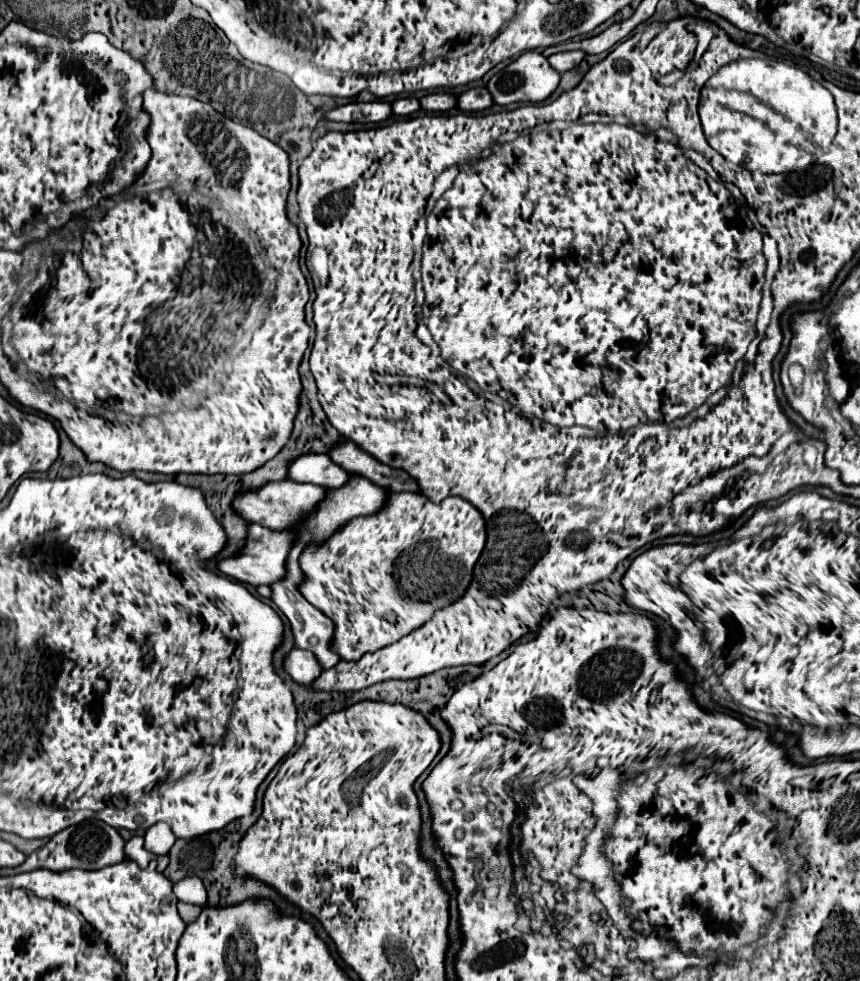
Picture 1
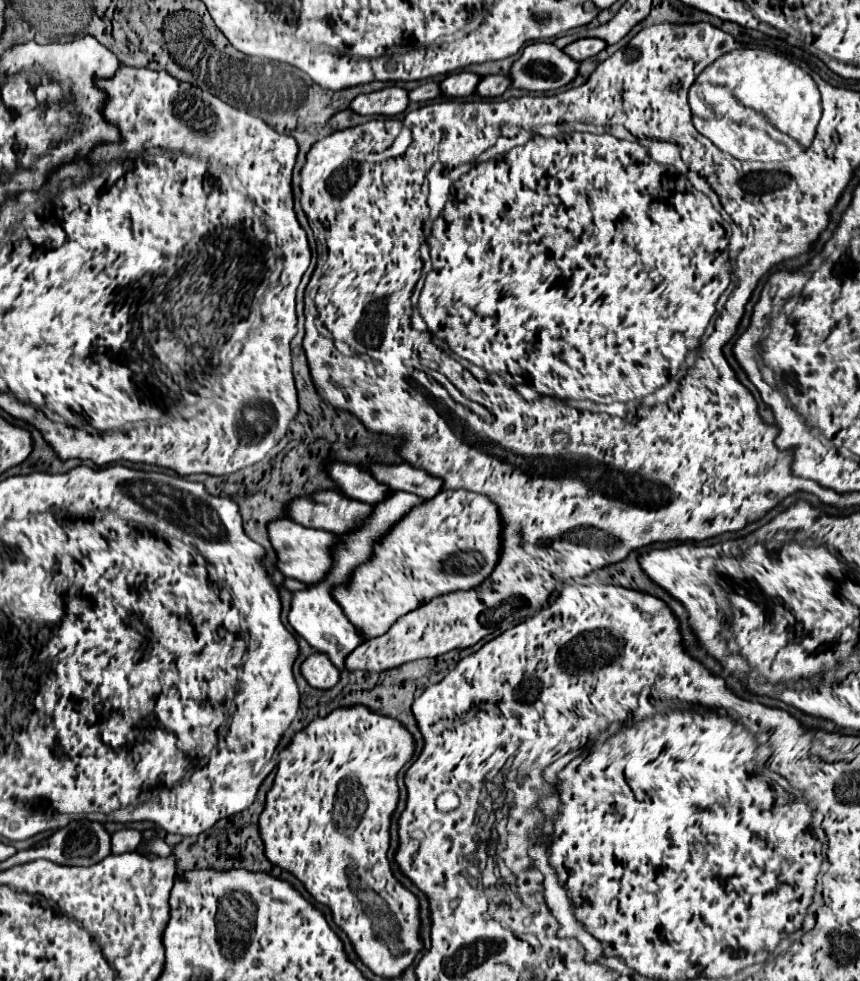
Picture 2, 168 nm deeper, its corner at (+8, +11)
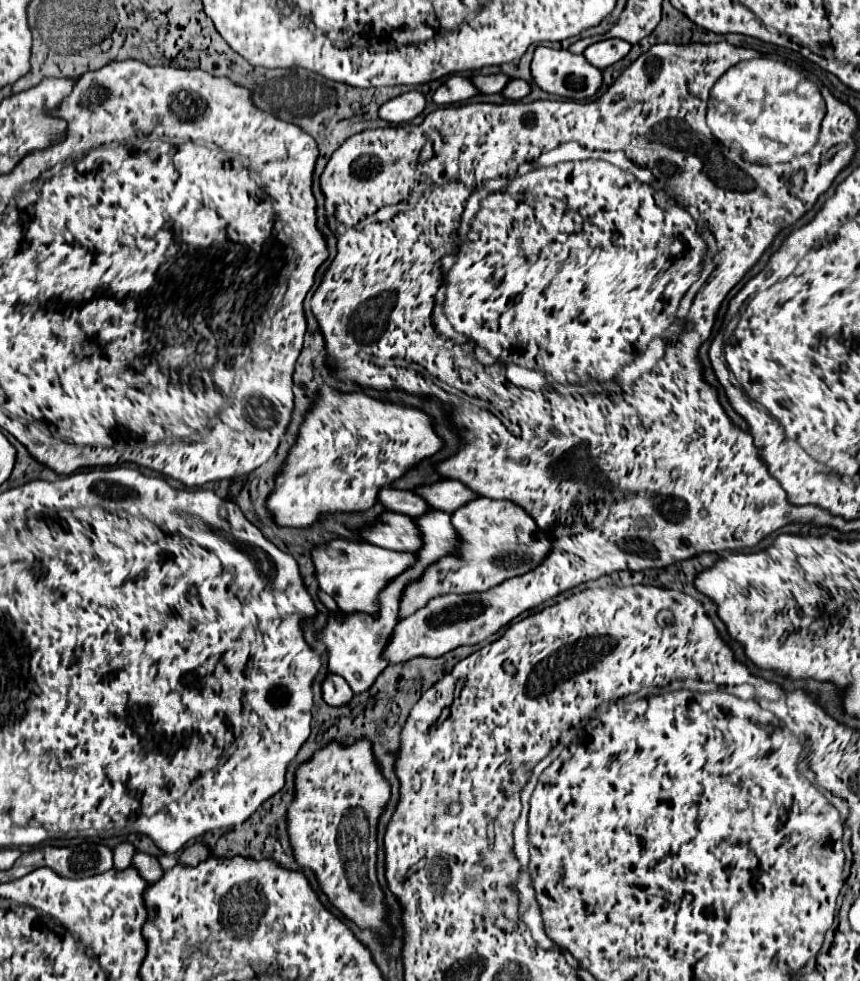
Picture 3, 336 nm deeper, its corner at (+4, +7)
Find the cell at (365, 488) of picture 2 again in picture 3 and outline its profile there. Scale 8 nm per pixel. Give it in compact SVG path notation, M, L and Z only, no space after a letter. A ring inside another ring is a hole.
M392 486L382 488L382 490L378 492L378 502L380 502L386 510L400 512L400 514L408 514L408 516L420 516L420 514L424 514L424 512L430 510L430 506L428 506L420 496L416 496L414 492L396 490L396 488L392 488Z

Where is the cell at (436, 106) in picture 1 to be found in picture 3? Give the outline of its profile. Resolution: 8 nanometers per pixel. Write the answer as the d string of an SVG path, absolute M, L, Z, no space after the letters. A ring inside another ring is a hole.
M494 74L494 76L472 76L472 82L476 84L478 92L482 92L482 94L498 94L498 92L506 86L508 80L510 80L510 78L504 76L504 74Z

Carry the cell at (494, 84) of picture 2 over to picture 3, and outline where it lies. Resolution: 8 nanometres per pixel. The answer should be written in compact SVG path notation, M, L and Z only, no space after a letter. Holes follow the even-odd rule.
M510 80L502 90L502 96L506 100L522 100L528 94L530 94L530 86L524 80Z

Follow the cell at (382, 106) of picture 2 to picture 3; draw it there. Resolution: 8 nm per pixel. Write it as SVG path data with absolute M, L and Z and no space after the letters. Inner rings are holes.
M406 92L406 94L400 94L400 96L388 100L386 104L382 104L378 114L386 122L404 124L404 122L410 122L412 118L416 118L424 110L424 106L426 106L426 100L420 92Z

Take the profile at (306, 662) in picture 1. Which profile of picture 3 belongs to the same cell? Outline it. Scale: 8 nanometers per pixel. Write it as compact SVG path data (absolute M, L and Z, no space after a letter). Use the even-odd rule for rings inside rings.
M328 674L322 682L322 696L330 706L340 706L340 704L348 704L354 692L348 688L348 682L342 676Z

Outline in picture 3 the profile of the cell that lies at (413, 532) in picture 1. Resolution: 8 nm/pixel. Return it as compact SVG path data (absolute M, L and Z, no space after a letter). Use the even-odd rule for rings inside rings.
M474 498L468 504L460 506L456 512L452 512L452 526L456 528L458 534L458 548L456 554L450 556L442 556L438 562L430 564L420 578L412 580L400 598L400 610L398 616L400 620L408 618L410 614L414 614L418 608L422 608L424 604L428 604L428 600L436 598L436 596L444 596L444 594L468 594L468 592L482 592L482 590L490 590L492 586L498 586L500 582L512 578L512 576L520 576L526 574L528 570L536 568L536 564L540 564L540 560L548 554L550 542L548 536L544 536L534 520L514 502L508 500L490 500L490 498Z

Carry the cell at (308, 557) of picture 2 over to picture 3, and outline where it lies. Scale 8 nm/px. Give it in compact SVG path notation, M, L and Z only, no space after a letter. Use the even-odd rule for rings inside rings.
M334 538L326 544L320 544L320 548L312 548L310 556L316 568L314 576L320 590L332 596L340 606L340 610L344 612L358 610L368 614L378 612L376 598L380 590L386 586L386 582L398 576L406 566L414 562L414 556L410 552L392 552L368 542L350 542L342 538Z

